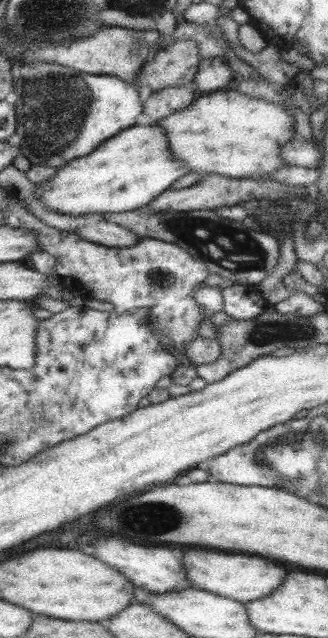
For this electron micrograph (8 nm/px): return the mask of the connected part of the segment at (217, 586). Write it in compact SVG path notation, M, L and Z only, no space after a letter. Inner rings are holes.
M189 548L185 550L185 566L193 587L209 592L215 592L239 602L248 602L271 595L271 592L283 586L287 579L287 570L273 560L262 556L247 556L247 554L227 554L219 550L205 550L205 548Z

